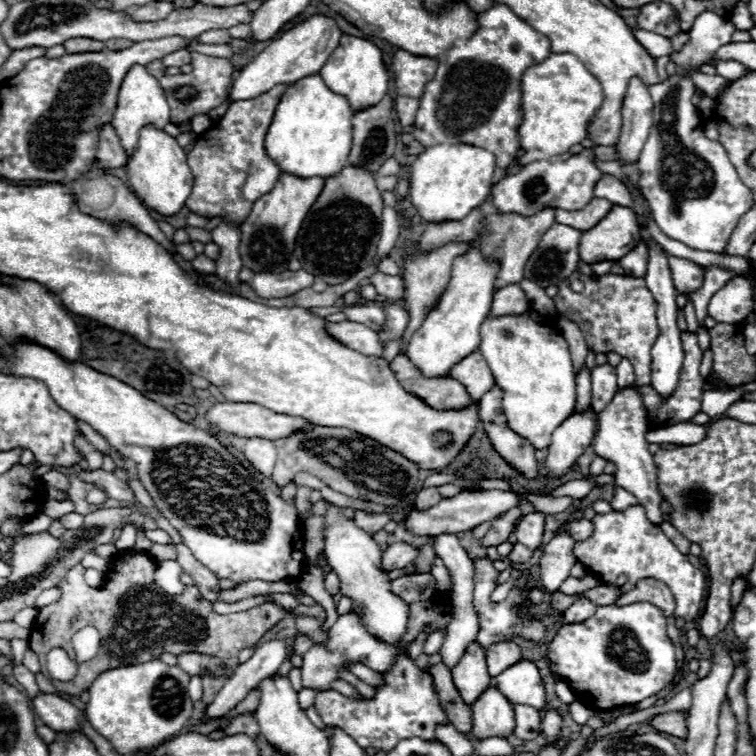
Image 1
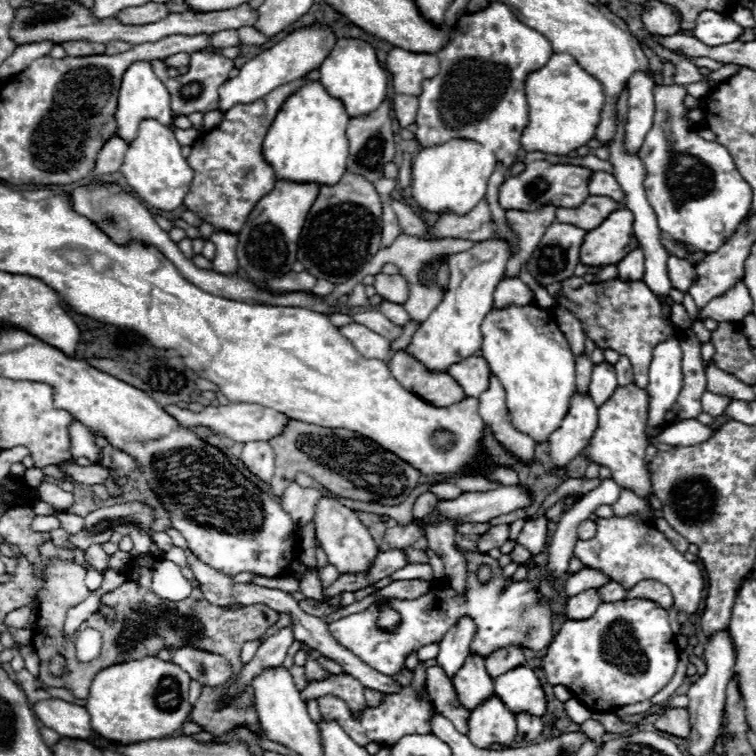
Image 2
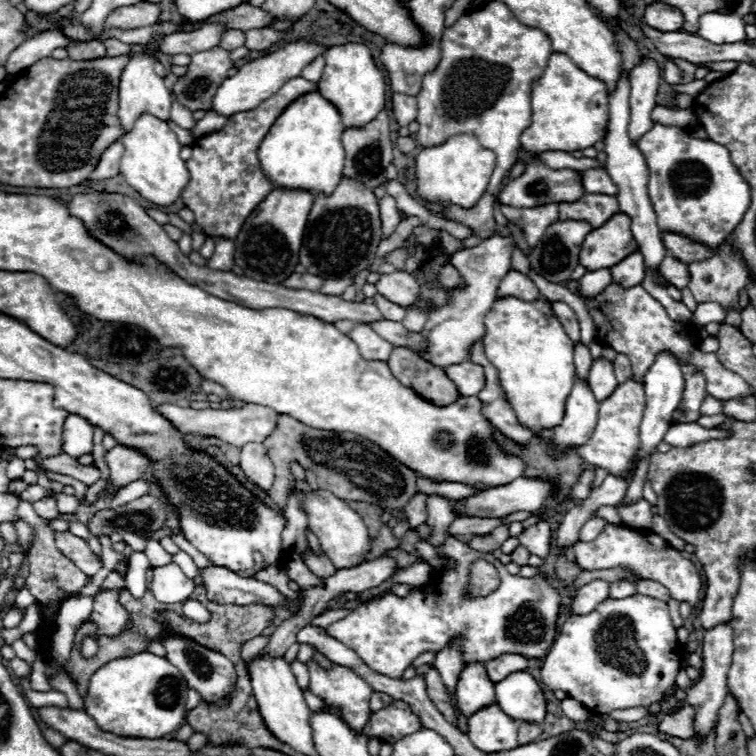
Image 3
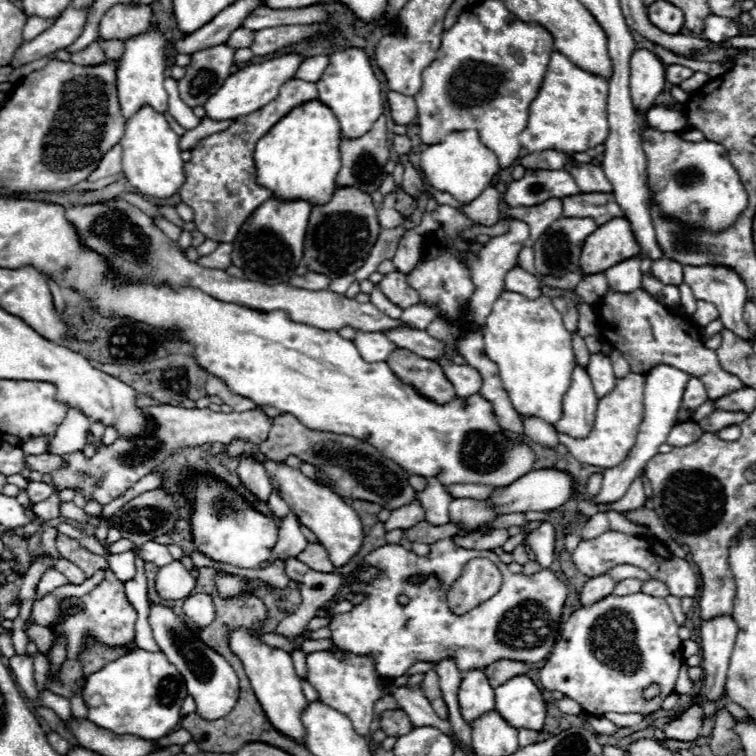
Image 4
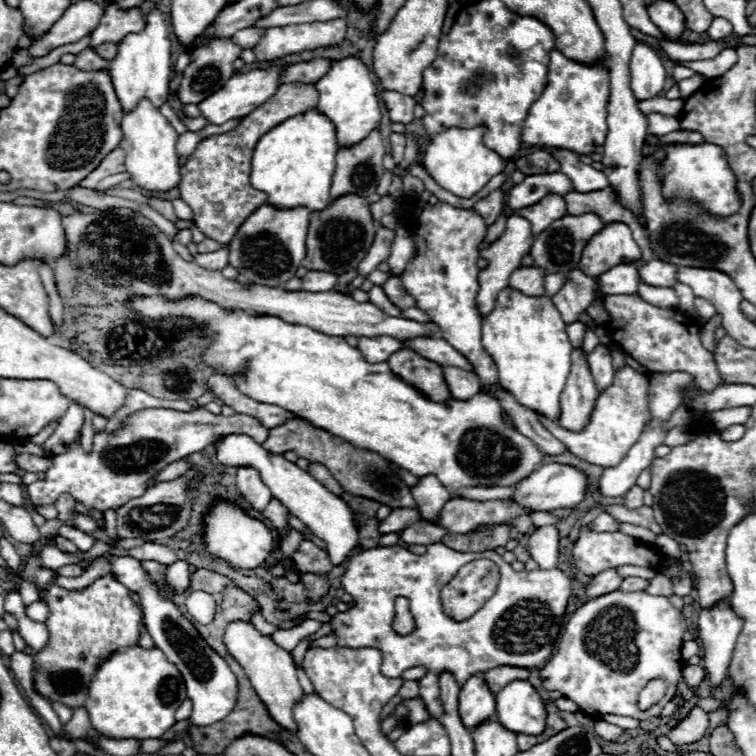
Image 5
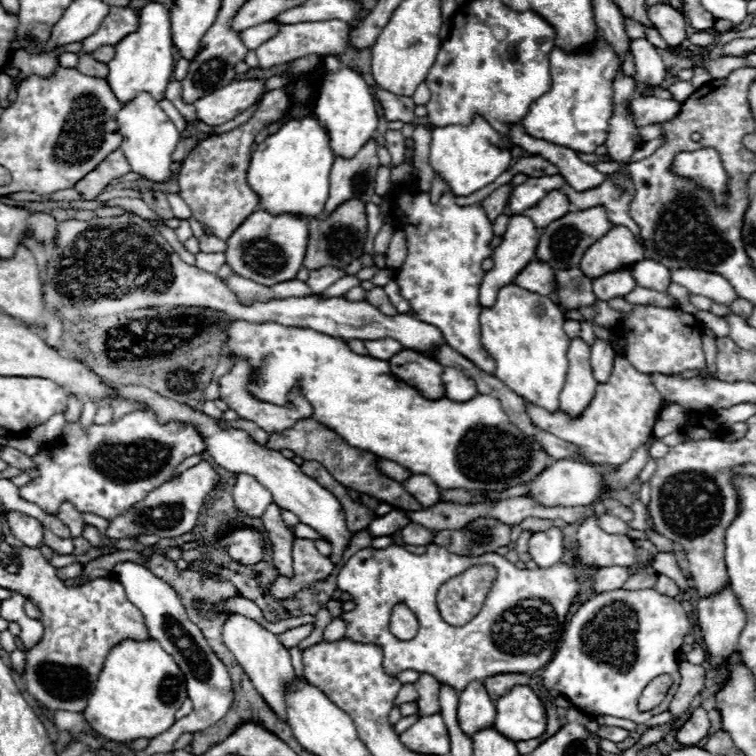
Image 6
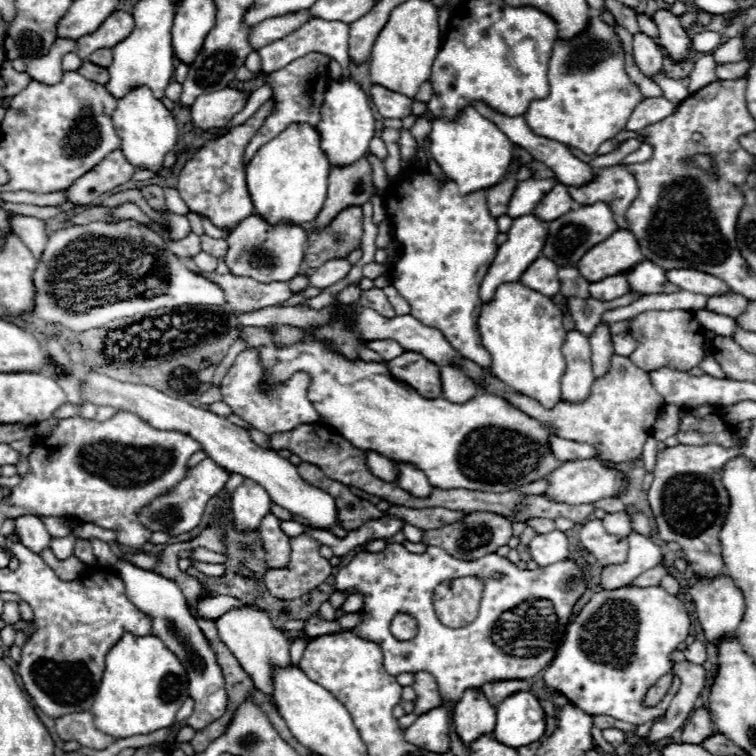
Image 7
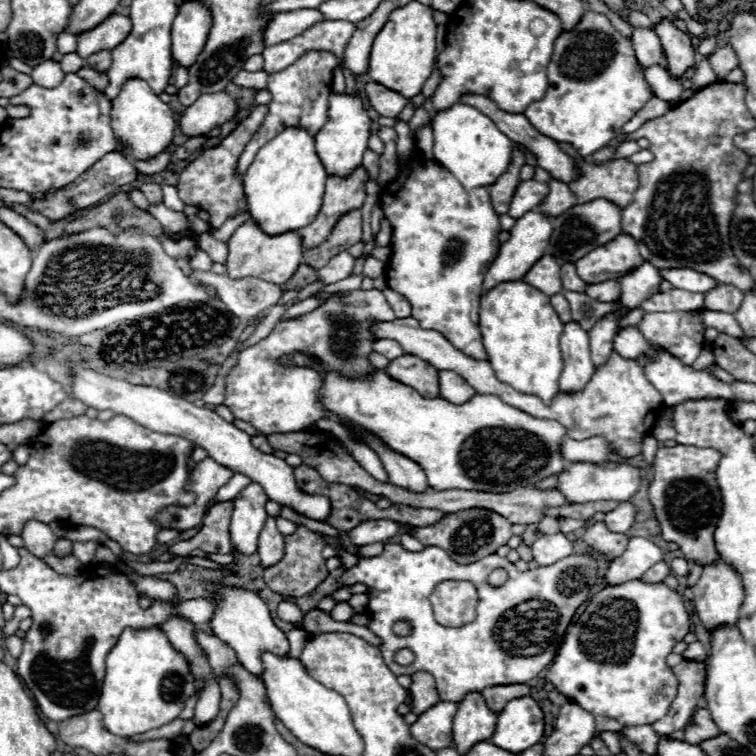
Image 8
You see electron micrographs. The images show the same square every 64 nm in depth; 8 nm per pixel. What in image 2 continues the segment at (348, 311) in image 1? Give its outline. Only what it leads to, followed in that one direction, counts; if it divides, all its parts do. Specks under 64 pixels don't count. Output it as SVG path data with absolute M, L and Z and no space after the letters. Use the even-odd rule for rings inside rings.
M378 308L366 310L366 312L356 312L356 314L352 314L352 320L358 322L358 324L368 326L370 330L378 332L380 336L384 336L388 340L394 340L394 338L398 338L402 334L402 328L394 326L386 316L382 316L382 312Z

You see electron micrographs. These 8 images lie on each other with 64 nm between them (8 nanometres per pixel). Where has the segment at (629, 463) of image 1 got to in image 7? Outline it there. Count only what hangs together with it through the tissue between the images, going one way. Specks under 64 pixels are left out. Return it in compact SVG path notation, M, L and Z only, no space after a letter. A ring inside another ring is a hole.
M614 354L610 360L610 372L594 380L590 396L580 404L568 404L560 400L552 410L546 410L542 404L508 388L504 382L500 382L492 374L490 374L486 392L508 396L518 410L522 410L530 418L536 418L540 424L546 424L548 428L552 428L556 436L586 442L586 444L598 444L598 456L594 458L600 462L614 462L614 464L634 460L642 454L642 446L652 434L656 412L664 404L662 396L650 384L648 374L640 370L638 366L634 366L630 358L624 358L618 354Z

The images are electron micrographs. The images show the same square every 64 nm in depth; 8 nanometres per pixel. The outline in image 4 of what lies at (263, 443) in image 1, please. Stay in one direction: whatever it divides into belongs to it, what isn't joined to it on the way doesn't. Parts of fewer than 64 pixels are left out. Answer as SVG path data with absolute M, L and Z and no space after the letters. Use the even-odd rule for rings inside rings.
M242 456L240 466L238 466L238 476L242 478L242 484L252 494L256 494L260 500L268 500L272 492L272 484L260 460L254 460L254 456Z

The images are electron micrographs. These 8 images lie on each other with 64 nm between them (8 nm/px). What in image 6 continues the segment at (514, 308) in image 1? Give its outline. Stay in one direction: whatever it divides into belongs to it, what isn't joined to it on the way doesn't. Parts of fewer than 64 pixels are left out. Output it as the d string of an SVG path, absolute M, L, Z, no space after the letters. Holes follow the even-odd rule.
M532 260L518 276L514 276L512 284L518 284L520 288L526 288L528 292L548 296L552 290L552 278L554 278L554 272L548 264Z

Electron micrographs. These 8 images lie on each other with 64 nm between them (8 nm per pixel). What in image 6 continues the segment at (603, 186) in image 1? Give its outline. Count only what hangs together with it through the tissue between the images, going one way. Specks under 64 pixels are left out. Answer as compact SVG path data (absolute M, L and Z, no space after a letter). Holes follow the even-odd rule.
M520 124L512 126L510 136L512 136L514 144L522 146L526 152L540 154L546 160L550 160L552 164L556 164L558 174L564 176L568 186L572 186L578 192L584 192L588 188L596 188L606 180L606 174L598 172L592 164L582 162L574 150L564 148L564 146L556 146L556 144L550 144L544 140L534 140L532 136L528 136L524 132L524 128Z

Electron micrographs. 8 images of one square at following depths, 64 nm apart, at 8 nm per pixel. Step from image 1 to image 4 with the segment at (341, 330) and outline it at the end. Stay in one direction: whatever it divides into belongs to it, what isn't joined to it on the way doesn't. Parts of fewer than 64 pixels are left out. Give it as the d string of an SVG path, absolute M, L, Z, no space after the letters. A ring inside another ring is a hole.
M356 330L354 344L356 344L360 356L366 362L384 362L386 356L390 356L390 352L396 350L396 344L390 342L380 332L360 332L360 330Z

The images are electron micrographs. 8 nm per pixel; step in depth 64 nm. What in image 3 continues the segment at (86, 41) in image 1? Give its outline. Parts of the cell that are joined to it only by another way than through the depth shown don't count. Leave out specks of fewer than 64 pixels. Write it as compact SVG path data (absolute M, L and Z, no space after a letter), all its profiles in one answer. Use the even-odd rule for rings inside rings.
M70 42L66 50L72 60L92 60L92 58L102 58L106 54L106 48L102 42L82 42L82 44Z

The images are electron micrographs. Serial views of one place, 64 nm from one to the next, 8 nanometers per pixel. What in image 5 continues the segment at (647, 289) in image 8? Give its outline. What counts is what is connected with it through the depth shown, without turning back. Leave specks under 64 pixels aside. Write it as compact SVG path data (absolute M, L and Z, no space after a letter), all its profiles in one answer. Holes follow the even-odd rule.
M650 260L648 264L638 264L638 274L644 284L650 286L674 286L678 268L674 264L666 264L664 260Z

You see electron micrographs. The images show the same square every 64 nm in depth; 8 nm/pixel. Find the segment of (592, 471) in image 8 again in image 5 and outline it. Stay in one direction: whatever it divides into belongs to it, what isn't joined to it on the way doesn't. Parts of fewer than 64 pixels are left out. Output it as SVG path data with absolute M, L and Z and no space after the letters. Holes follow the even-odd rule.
M544 464L536 472L532 472L526 480L520 480L514 486L514 494L510 500L520 504L522 508L530 508L530 510L570 508L570 506L576 506L584 500L586 486L588 486L586 476L582 472L578 472L576 468L564 466L564 464Z

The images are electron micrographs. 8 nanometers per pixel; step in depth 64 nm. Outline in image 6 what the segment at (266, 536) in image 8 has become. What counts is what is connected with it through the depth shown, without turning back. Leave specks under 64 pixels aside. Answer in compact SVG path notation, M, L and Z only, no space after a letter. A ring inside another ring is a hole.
M270 504L270 508L266 508L266 512L262 514L262 522L264 522L264 530L266 536L272 544L272 560L276 564L276 568L280 570L280 574L284 576L292 576L292 540L294 536L290 536L288 526L284 524L282 516L280 516L280 506L278 504Z

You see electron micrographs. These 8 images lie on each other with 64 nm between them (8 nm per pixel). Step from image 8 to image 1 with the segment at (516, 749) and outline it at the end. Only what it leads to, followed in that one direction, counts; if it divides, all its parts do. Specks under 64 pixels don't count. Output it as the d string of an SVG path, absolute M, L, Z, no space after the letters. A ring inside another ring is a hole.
M520 660L518 664L512 664L502 674L494 676L492 682L512 704L528 704L538 710L546 706L540 670L530 660Z

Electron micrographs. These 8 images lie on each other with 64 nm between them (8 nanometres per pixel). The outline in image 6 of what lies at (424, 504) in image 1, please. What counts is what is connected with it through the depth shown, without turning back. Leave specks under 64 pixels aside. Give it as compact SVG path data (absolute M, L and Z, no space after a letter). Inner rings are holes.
M392 510L390 514L386 514L382 518L374 518L368 528L374 536L390 536L396 530L404 528L406 524L410 524L410 518L406 516L406 512L404 510Z

